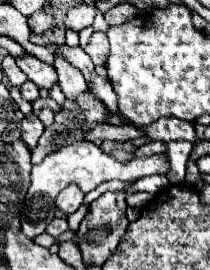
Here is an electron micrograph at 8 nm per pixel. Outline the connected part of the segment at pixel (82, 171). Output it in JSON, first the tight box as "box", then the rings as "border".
{"box":[21,141,169,239],"border":[[[91,141],[65,145],[59,151],[47,155],[47,159],[43,159],[41,165],[33,165],[31,185],[27,191],[25,207],[21,211],[21,231],[29,239],[35,239],[37,235],[45,233],[45,227],[49,225],[49,211],[53,207],[53,201],[59,195],[59,191],[63,191],[65,185],[69,185],[69,183],[75,183],[83,189],[83,193],[89,193],[103,181],[111,181],[111,179],[129,181],[129,179],[139,179],[145,175],[165,175],[167,171],[169,171],[169,161],[165,155],[153,155],[153,157],[133,159],[131,163],[119,163],[111,155],[103,153],[99,149],[99,145],[95,145]]]}

